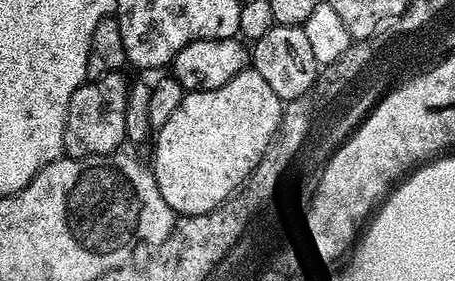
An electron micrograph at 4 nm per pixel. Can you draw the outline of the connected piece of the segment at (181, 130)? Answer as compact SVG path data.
M244 70L229 78L225 86L217 86L217 90L204 92L188 92L181 98L181 106L173 110L169 122L154 133L155 164L153 171L157 190L161 190L161 198L169 202L169 206L179 216L192 216L212 212L221 202L230 201L234 184L242 182L243 173L255 163L267 144L267 137L277 131L283 122L285 113L284 101L273 94L273 89L265 83L265 78L254 70Z

